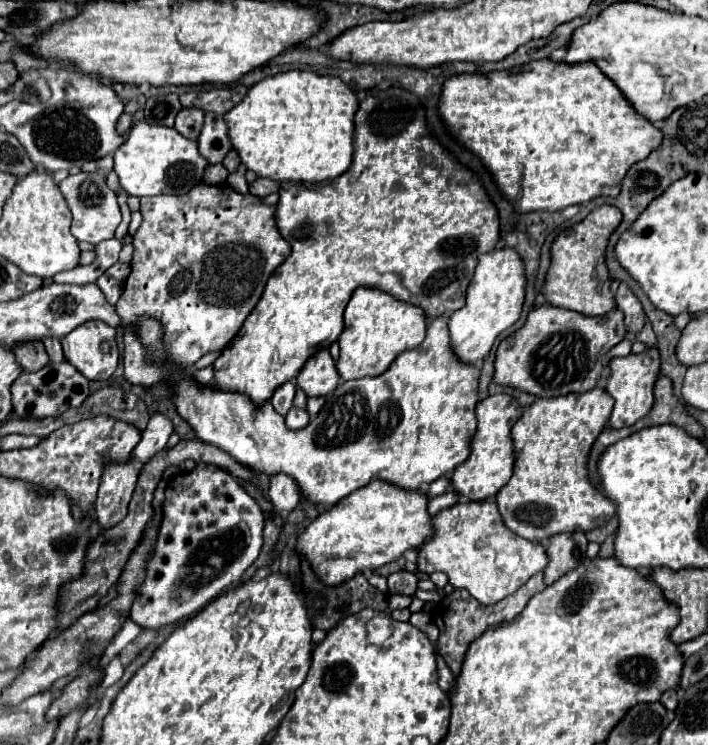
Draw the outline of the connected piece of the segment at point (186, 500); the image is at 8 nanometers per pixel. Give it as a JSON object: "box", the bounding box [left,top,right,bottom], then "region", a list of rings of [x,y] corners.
{"box":[130,462,264,630],"region":[[[198,462],[192,472],[176,474],[166,488],[158,546],[146,568],[146,582],[130,608],[130,620],[156,630],[202,610],[226,588],[238,584],[244,570],[256,562],[264,544],[262,530],[260,506],[230,472]]]}

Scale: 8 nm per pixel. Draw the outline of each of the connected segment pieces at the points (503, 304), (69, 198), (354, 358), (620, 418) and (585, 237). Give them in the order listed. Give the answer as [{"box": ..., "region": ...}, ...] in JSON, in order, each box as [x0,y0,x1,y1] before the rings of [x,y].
[{"box":[450,248,526,364],"region":[[[496,248],[482,254],[474,280],[468,286],[466,306],[450,316],[450,336],[456,356],[466,364],[476,364],[482,360],[500,332],[518,322],[526,296],[526,270],[522,256],[512,248]]]},{"box":[60,172,122,246],"region":[[[102,172],[70,174],[66,180],[60,182],[60,190],[72,212],[72,236],[78,242],[90,242],[96,246],[104,240],[114,238],[114,232],[122,220],[122,214],[116,202],[116,194],[106,186],[106,176]]]},{"box":[336,288,426,380],"region":[[[358,288],[344,314],[344,332],[340,334],[340,358],[336,362],[342,380],[382,374],[392,360],[408,350],[418,348],[426,336],[424,310],[402,302],[380,288]]]},{"box":[606,346,660,428],"region":[[[656,346],[646,348],[642,354],[628,354],[626,358],[614,358],[610,362],[610,376],[608,376],[606,390],[616,400],[612,416],[610,416],[612,428],[632,426],[652,410],[654,382],[658,374],[660,374],[660,352]]]},{"box":[542,206,622,316],"region":[[[600,206],[592,210],[580,224],[562,232],[552,244],[552,264],[546,284],[542,288],[548,304],[582,312],[586,316],[602,316],[616,308],[614,294],[610,292],[610,272],[606,266],[606,246],[612,232],[622,222],[622,212],[614,206]]]}]

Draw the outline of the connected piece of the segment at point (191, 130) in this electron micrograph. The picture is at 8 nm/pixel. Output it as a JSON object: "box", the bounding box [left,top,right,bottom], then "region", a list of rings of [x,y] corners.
{"box":[176,108,204,140],"region":[[[182,108],[176,116],[176,130],[182,134],[182,136],[188,136],[190,140],[196,140],[200,130],[202,130],[202,124],[204,124],[204,110],[198,110],[198,108]]]}

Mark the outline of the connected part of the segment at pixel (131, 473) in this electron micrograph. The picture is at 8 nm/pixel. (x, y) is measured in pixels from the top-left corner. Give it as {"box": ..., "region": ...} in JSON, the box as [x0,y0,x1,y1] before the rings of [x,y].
{"box":[94,460,138,530],"region":[[[130,460],[122,464],[110,462],[104,468],[100,478],[98,498],[94,502],[96,522],[102,530],[116,526],[116,522],[126,516],[136,480],[138,480],[138,470]]]}

